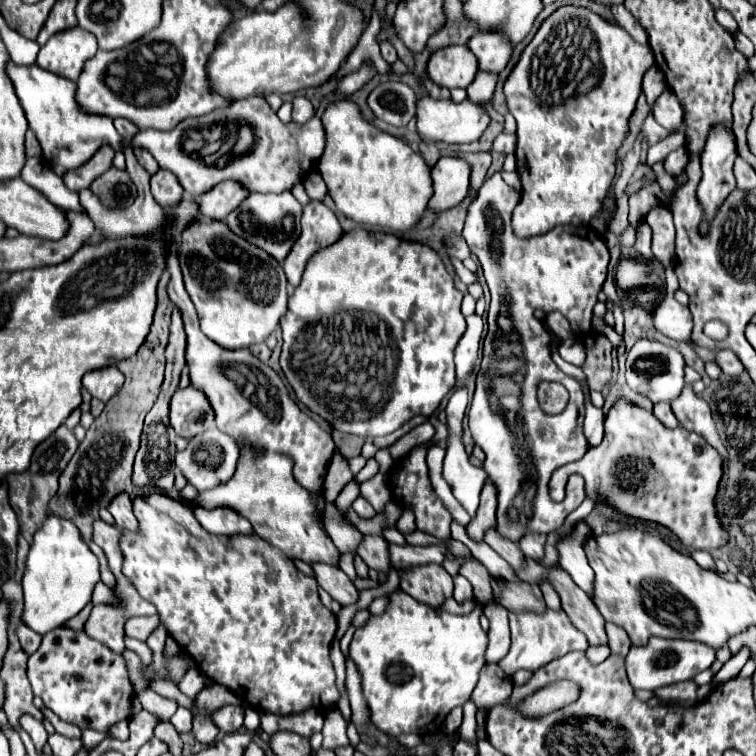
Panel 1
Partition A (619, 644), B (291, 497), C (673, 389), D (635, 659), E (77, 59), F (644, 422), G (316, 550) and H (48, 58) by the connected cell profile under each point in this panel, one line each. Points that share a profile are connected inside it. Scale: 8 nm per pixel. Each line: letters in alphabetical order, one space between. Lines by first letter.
A
B G
C
D
E H
F

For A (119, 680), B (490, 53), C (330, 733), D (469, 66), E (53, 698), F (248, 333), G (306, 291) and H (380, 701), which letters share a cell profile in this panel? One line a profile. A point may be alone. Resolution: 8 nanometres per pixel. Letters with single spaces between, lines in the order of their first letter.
A E
B
C
D
F
G
H

